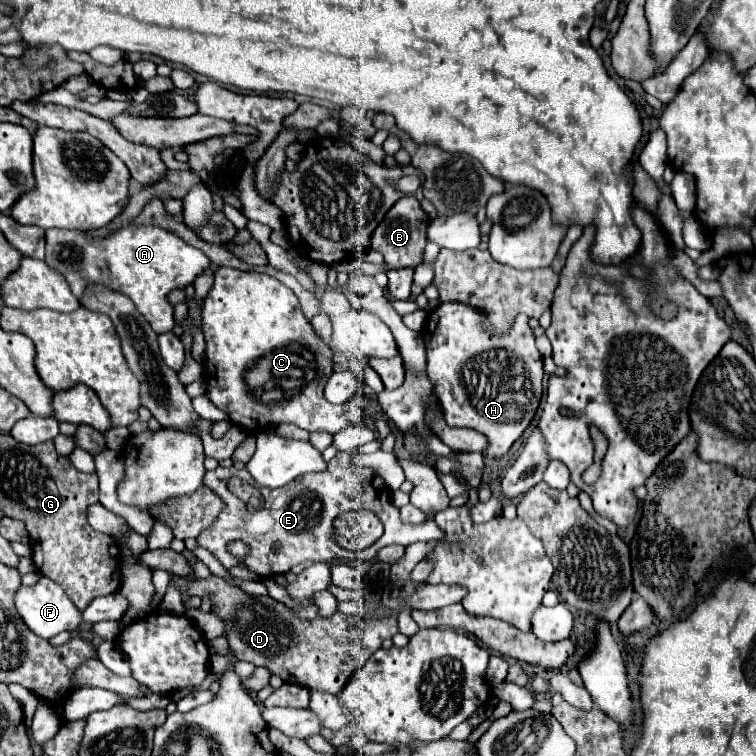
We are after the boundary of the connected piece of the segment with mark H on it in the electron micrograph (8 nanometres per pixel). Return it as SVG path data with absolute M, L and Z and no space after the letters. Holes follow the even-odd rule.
M440 303L428 313L422 329L426 343L426 373L434 385L434 395L450 427L468 427L488 437L486 457L502 457L532 421L542 397L542 355L534 345L534 335L526 315L518 315L514 327L504 337L488 337L482 325L484 315L462 303ZM504 349L506 355L498 351ZM468 361L468 389L464 367ZM496 375L496 381L494 381Z

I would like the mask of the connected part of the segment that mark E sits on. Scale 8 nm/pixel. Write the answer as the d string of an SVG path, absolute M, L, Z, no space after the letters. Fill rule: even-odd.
M336 453L336 457L328 463L328 467L322 473L302 475L284 489L270 491L266 487L258 487L258 483L252 479L252 475L246 469L238 471L234 467L230 467L230 469L218 467L214 471L206 471L204 485L222 497L222 501L226 503L226 509L218 515L218 519L214 521L212 527L208 527L206 531L200 533L200 537L198 537L200 547L208 549L226 569L244 565L244 567L248 567L248 571L256 573L258 577L284 575L294 565L300 565L304 561L326 561L326 559L372 561L376 557L378 549L382 549L384 545L400 543L406 547L416 541L430 541L430 539L442 537L440 527L432 519L422 525L414 525L414 527L402 525L398 507L392 503L386 481L378 475L376 469L360 469L358 465L354 465L352 455L348 455L348 453ZM232 477L250 481L250 485L254 485L264 495L264 509L250 513L246 509L246 505L226 487L228 479L232 479ZM352 509L374 511L380 517L380 521L384 523L384 535L374 545L370 545L366 551L358 551L358 553L348 551L338 545L338 541L334 539L334 525L332 525L340 513L346 513ZM232 539L240 539L252 547L252 551L248 553L246 559L240 561L226 551L226 545Z

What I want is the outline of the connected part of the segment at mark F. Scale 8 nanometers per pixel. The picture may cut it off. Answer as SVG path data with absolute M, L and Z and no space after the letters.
M40 577L40 581L30 587L22 585L14 595L14 603L26 627L32 629L32 633L36 633L42 639L50 639L62 631L74 631L80 625L80 611L68 599L64 589L58 583L50 581L48 577Z

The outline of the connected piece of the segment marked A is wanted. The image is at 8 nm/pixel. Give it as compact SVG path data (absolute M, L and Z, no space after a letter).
M130 225L106 237L90 237L88 231L48 229L44 261L68 281L78 299L90 283L104 283L104 287L124 293L156 333L166 333L174 327L174 309L166 301L166 295L176 287L192 283L210 263L202 251L186 245L178 235L158 225Z

